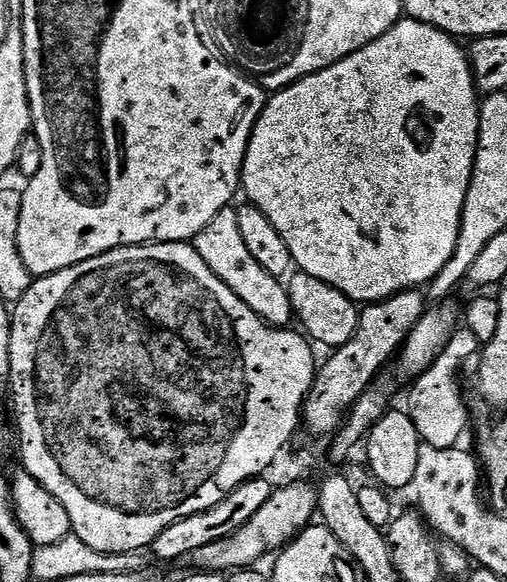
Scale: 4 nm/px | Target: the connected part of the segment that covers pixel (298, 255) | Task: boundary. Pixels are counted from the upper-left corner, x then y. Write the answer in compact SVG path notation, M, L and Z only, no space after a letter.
M400 18L384 35L377 37L377 41L357 49L357 53L349 53L349 57L299 79L296 83L287 83L284 91L277 92L272 99L270 96L264 102L263 112L257 117L243 162L242 194L247 194L250 203L261 209L269 221L273 221L273 229L277 229L285 245L289 245L294 266L302 274L312 275L333 285L348 295L356 305L380 303L402 291L430 284L431 280L439 276L441 269L445 269L445 261L453 257L453 249L457 249L465 197L469 193L479 148L481 106L481 95L475 86L471 61L462 45L456 36L433 25L425 25L416 19Z

